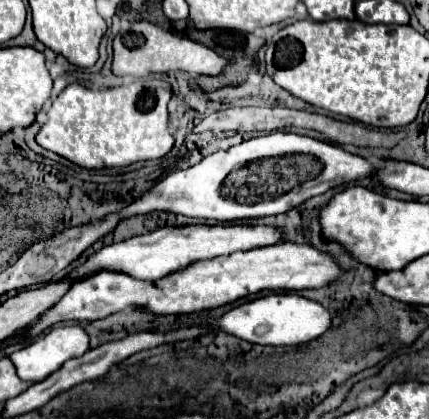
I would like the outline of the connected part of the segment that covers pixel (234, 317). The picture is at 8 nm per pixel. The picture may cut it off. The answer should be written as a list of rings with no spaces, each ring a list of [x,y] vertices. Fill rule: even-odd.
[[[281,292],[281,294],[267,294],[255,300],[249,300],[233,310],[229,310],[225,316],[221,316],[215,326],[225,330],[227,334],[233,334],[241,340],[263,344],[263,346],[299,346],[307,344],[321,334],[325,334],[331,326],[331,314],[329,310],[309,300],[297,292]]]

